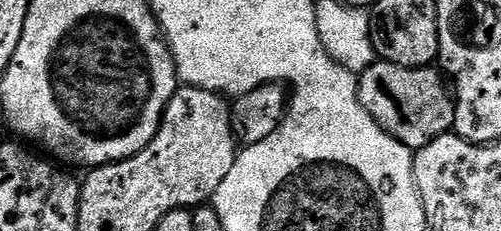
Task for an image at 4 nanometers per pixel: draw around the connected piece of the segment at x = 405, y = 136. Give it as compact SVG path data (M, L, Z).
M374 61L357 80L359 101L371 117L395 141L411 149L426 147L431 141L452 128L455 99L440 70L428 67L404 67L384 61Z

